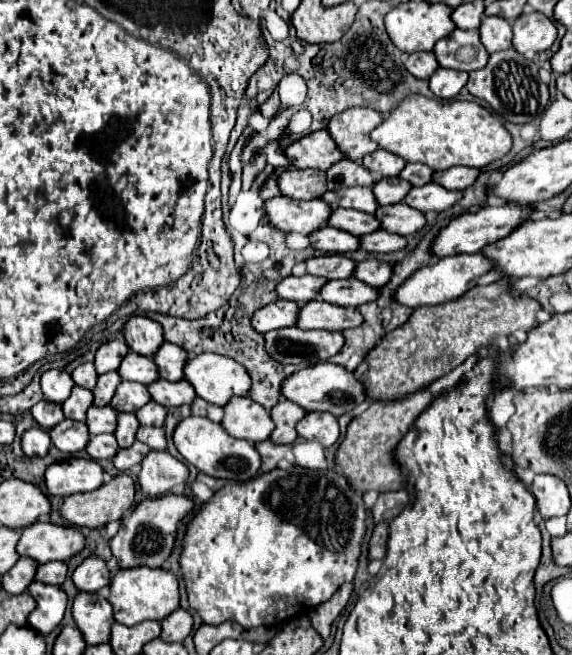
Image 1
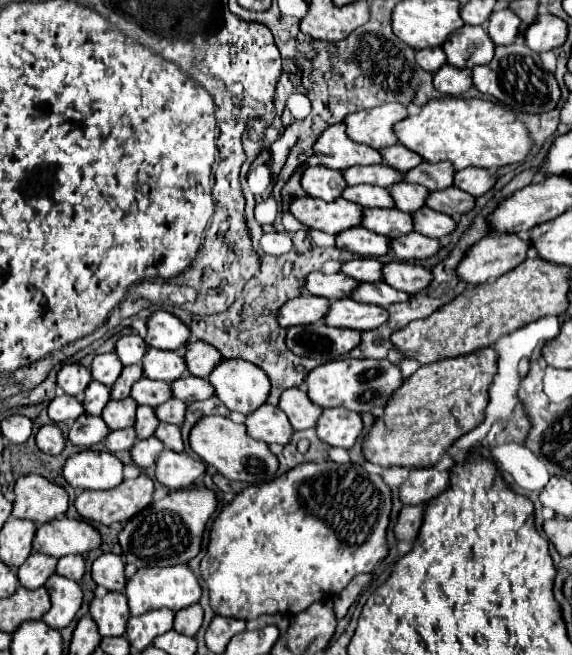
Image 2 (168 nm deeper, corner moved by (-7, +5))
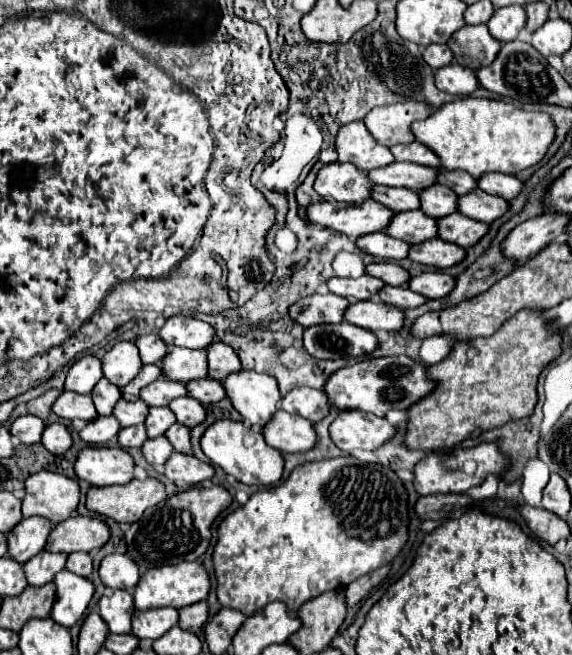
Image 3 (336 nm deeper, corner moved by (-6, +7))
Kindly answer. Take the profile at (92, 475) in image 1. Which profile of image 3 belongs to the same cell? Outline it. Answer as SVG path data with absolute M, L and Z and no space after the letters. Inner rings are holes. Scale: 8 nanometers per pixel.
M85 447L75 463L77 477L99 487L129 483L133 469L133 457L121 447Z

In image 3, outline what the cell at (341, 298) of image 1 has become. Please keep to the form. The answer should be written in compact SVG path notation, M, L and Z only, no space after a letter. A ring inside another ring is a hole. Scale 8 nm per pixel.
M385 285L377 297L387 303L387 305L395 305L399 309L415 309L423 303L427 303L427 297L413 293L409 287L393 287L393 285Z

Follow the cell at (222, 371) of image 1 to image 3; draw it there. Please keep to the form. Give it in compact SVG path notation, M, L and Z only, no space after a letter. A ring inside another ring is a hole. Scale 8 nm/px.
M239 371L231 373L223 385L227 389L227 397L243 415L245 423L263 427L277 413L277 401L281 399L281 393L277 381L271 375Z

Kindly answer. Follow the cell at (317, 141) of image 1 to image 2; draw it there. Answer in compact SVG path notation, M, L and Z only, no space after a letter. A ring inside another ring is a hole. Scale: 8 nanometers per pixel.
M342 123L328 127L320 139L316 139L312 149L322 165L338 171L344 171L352 165L382 163L380 153L368 145L352 141L346 135L346 127Z

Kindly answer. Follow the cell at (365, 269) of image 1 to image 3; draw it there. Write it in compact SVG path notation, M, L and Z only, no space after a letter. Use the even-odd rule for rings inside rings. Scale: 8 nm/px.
M427 271L419 277L411 277L409 287L429 299L441 299L455 289L455 277L441 271Z

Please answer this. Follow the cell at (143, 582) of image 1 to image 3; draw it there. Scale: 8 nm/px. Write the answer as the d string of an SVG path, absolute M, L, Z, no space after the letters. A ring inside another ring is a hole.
M201 561L195 563L177 563L177 565L165 565L165 567L153 567L147 571L137 589L135 589L135 607L137 609L155 609L155 607L187 607L199 601L205 601L211 589L209 573L205 571Z

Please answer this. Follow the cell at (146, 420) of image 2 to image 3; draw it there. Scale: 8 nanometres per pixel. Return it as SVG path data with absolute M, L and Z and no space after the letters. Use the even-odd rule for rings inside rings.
M151 407L149 409L149 415L145 419L147 435L151 439L155 439L159 435L165 435L165 431L169 429L171 423L175 423L175 415L171 413L169 407Z

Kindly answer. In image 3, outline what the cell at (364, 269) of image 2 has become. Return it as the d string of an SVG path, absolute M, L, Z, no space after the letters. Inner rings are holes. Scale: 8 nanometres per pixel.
M371 263L367 265L367 273L385 281L387 285L405 285L411 279L409 271L395 263Z

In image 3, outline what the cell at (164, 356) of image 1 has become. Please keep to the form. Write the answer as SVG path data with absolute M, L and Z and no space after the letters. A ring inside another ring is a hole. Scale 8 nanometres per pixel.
M213 341L207 347L209 353L209 377L223 381L229 377L229 373L237 373L241 369L239 355L225 343Z

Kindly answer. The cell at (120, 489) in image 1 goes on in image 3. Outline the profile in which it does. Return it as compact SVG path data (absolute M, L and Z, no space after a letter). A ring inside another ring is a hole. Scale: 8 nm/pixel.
M133 479L127 485L91 487L87 493L87 509L115 519L117 523L135 523L145 509L165 501L169 495L159 479Z

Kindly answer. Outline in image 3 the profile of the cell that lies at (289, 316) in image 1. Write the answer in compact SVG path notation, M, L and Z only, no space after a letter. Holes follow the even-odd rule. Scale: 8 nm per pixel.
M311 295L301 299L299 303L291 305L291 317L301 323L303 327L321 325L321 323L339 323L345 321L345 311L349 301L339 295Z

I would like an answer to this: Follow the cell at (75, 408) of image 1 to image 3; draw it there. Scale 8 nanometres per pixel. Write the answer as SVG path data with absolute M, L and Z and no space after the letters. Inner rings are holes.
M103 377L95 385L91 395L93 395L93 403L99 415L113 415L113 407L121 399L121 389Z

